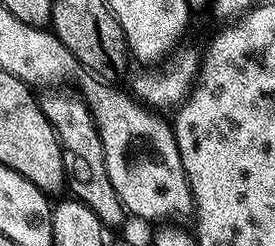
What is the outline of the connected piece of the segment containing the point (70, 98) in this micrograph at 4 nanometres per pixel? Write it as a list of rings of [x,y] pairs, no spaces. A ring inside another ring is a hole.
[[[48,89],[39,96],[42,113],[54,129],[64,158],[64,178],[71,198],[82,201],[104,223],[105,228],[120,227],[126,220],[126,212],[114,185],[110,185],[110,173],[106,173],[106,157],[102,149],[102,137],[96,128],[94,117],[79,94],[67,95],[64,89]]]

